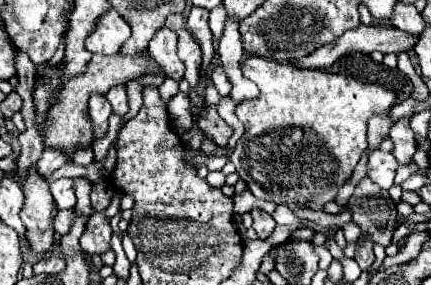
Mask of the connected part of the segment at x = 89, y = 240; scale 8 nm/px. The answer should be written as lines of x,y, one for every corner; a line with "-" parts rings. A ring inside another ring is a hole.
93,212
87,222
87,230
81,236
81,246
87,254
95,254
95,252
103,254
111,248
109,246
111,234
113,230
109,226
109,218
105,216
105,212

